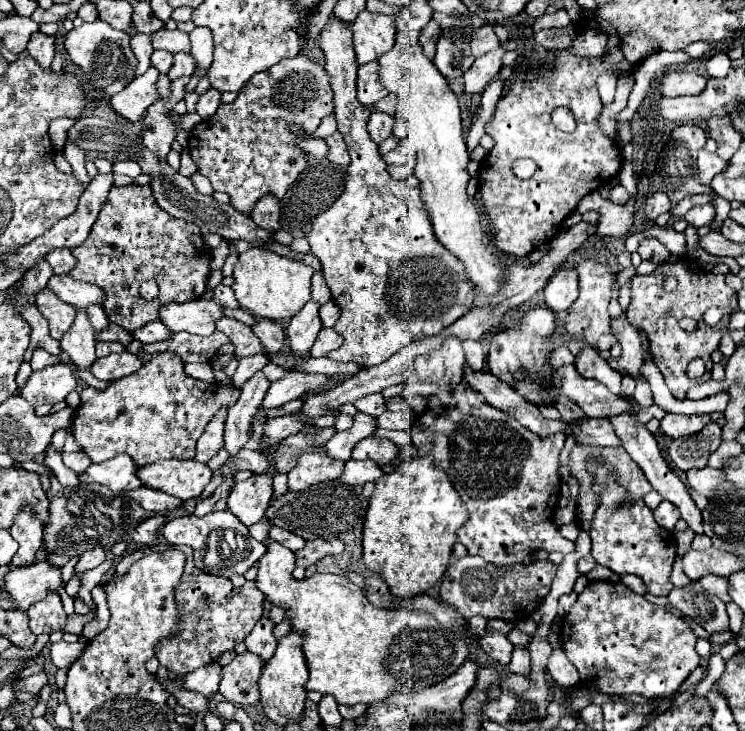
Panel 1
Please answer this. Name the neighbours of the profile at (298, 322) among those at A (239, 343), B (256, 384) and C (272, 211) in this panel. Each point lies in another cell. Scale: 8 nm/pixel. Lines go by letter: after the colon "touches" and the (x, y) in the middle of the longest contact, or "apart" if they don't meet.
A: apart
B: apart
C: apart

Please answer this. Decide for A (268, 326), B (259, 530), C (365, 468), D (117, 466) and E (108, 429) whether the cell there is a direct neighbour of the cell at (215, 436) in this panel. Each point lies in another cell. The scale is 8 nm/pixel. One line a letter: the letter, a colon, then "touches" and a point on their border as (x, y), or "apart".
A: apart
B: apart
C: apart
D: apart
E: touches (204, 428)

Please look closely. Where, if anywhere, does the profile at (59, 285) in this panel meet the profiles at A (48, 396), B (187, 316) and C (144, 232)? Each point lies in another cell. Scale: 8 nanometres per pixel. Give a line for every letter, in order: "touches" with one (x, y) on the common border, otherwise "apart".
A: apart
B: apart
C: touches (91, 283)

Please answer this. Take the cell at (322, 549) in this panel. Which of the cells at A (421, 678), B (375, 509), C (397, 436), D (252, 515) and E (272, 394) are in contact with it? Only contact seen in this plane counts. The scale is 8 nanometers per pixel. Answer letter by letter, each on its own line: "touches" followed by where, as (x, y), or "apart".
A: touches (294, 558)
B: apart
C: apart
D: apart
E: apart

